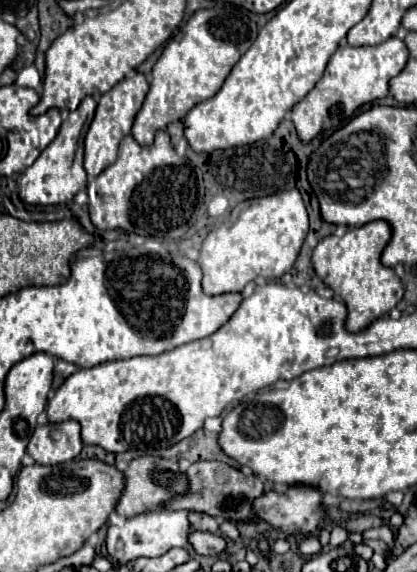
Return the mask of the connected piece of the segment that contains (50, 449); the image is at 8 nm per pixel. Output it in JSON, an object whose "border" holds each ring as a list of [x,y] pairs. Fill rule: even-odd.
{"border":[[[75,420],[37,426],[29,444],[27,454],[33,456],[37,464],[57,466],[79,456],[81,444],[81,426]]]}

